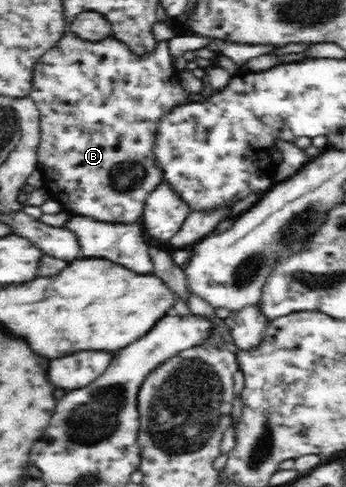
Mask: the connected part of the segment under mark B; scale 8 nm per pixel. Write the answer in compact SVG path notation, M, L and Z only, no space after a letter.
M68 31L54 49L46 52L35 69L35 84L30 97L36 103L40 111L40 128L42 137L38 148L39 174L41 175L43 189L50 194L50 199L63 205L69 214L74 216L86 216L95 222L104 224L132 225L140 221L144 201L160 184L161 174L152 159L152 145L156 134L156 125L159 118L164 116L172 106L189 101L177 76L177 71L170 63L168 44L165 41L157 41L156 47L148 53L136 53L129 45L114 37L103 39L99 42L84 41L76 34Z

